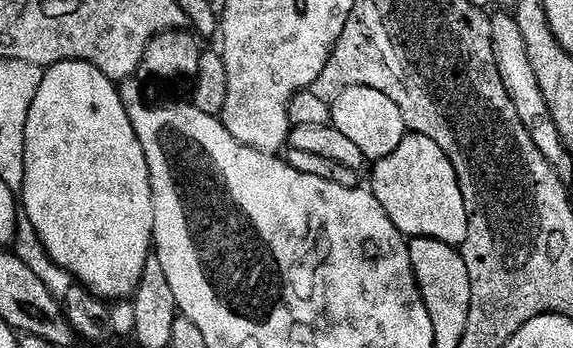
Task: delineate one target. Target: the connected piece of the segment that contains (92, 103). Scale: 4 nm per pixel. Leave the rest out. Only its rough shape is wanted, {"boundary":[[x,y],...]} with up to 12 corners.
{"boundary":[[93,64],[46,67],[21,210],[101,300],[153,254],[145,148]]}

